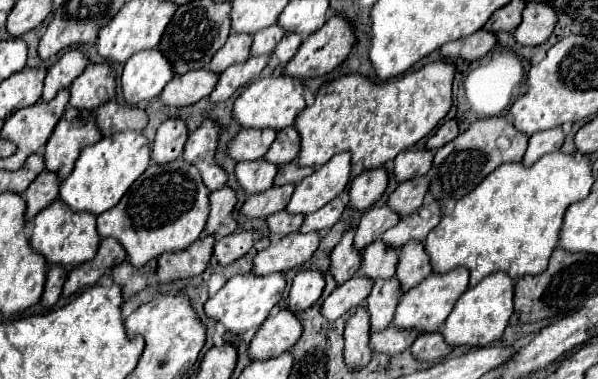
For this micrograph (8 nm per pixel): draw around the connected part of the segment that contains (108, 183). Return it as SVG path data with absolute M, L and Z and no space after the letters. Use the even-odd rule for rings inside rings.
M123 131L101 139L81 151L71 175L59 185L59 199L71 211L87 211L101 215L115 207L131 183L149 167L149 143L137 131Z

